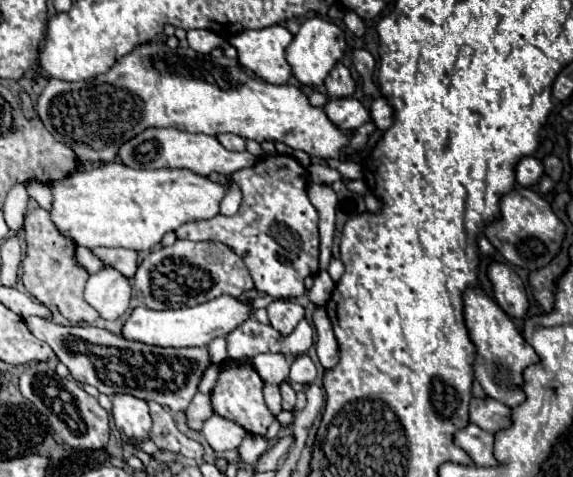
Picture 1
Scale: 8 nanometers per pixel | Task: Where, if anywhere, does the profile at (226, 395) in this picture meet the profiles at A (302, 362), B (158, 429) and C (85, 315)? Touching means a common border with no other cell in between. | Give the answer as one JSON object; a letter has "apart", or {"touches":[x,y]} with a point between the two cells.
{"A":"apart","B":"apart","C":"apart"}

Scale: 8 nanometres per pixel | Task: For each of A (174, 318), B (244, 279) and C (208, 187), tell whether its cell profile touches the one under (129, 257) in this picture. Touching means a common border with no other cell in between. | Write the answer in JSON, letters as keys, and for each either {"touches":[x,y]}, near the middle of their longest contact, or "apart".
{"A":"apart","B":{"touches":[136,267]},"C":{"touches":[117,247]}}

